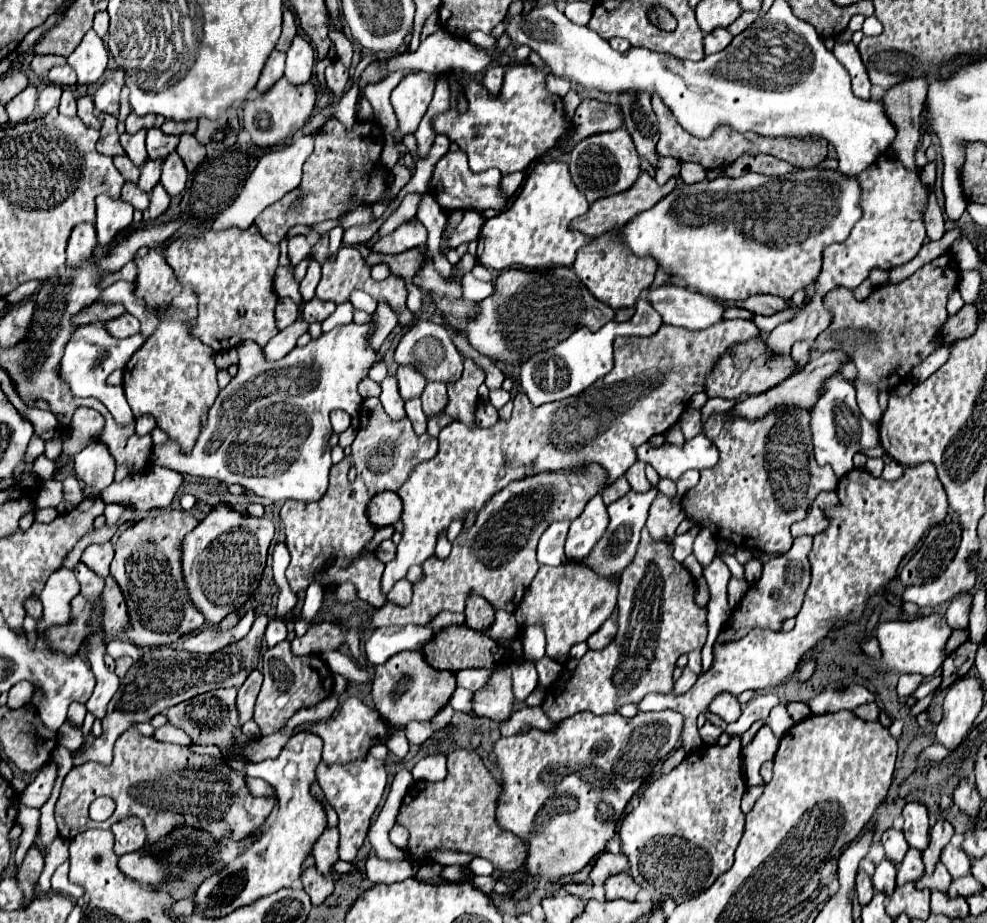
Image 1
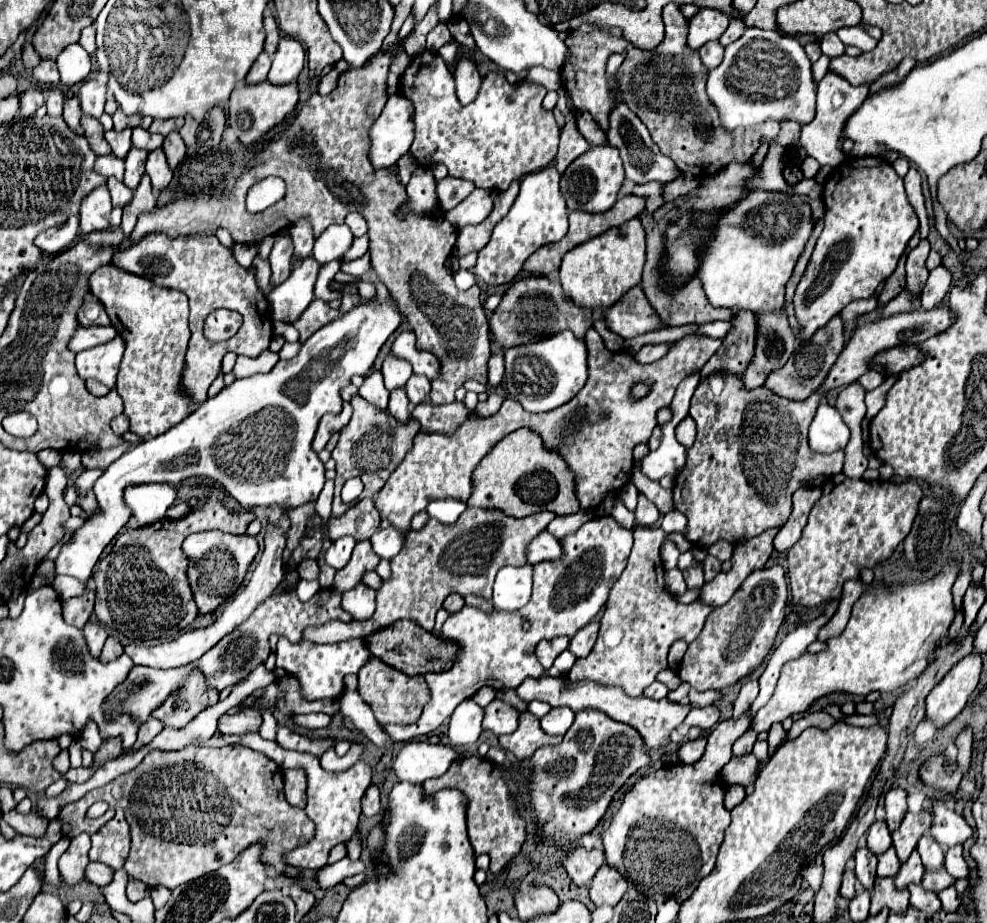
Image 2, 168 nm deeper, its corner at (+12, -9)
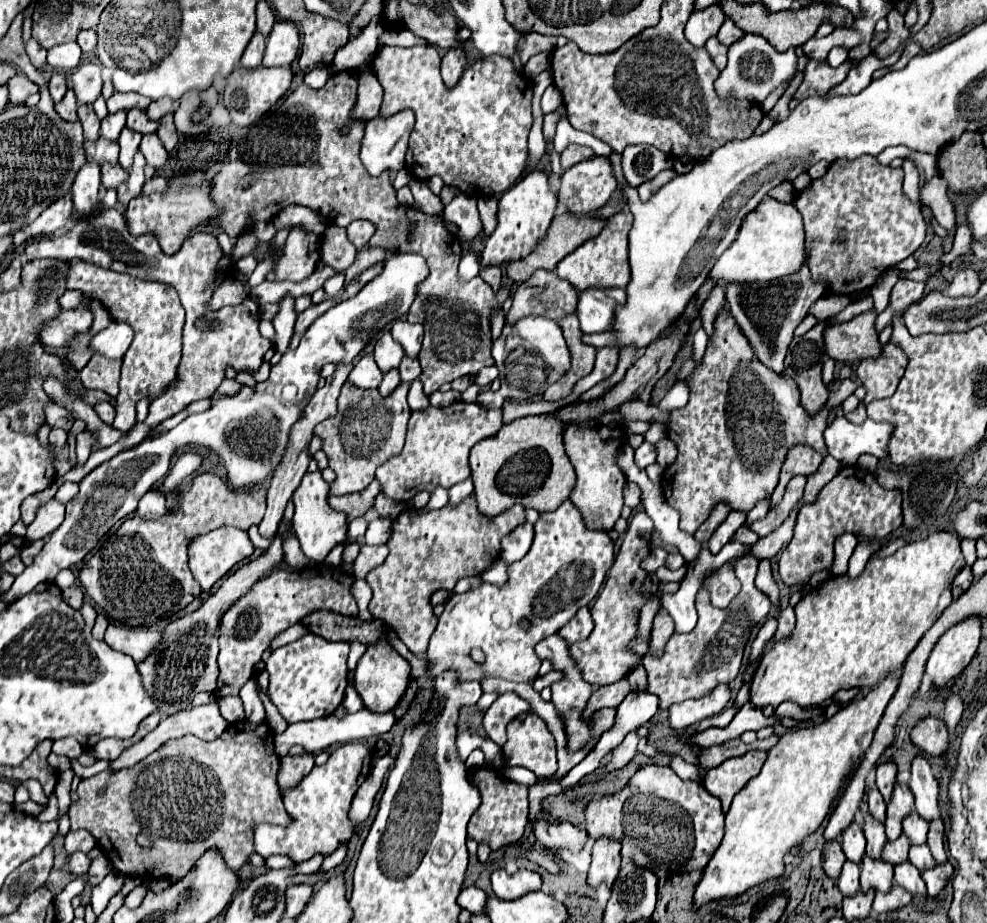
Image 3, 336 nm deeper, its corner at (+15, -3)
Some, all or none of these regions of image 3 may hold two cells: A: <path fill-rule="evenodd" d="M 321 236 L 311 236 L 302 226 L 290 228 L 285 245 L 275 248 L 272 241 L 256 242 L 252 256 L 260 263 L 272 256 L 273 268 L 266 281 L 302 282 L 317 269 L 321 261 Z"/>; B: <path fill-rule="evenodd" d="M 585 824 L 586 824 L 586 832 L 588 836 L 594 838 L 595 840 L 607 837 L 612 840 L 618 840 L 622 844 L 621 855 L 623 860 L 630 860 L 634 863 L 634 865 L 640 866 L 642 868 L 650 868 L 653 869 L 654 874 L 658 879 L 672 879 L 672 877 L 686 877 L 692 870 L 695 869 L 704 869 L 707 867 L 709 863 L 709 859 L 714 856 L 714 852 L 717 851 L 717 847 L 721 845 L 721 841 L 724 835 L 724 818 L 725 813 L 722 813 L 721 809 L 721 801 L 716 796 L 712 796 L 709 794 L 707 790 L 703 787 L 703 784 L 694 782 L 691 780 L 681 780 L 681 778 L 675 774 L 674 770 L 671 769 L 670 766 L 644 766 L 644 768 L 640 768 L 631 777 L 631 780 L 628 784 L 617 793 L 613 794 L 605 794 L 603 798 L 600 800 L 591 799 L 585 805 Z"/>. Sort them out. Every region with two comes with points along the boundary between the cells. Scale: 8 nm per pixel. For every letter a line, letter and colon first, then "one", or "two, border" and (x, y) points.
A: one
B: one

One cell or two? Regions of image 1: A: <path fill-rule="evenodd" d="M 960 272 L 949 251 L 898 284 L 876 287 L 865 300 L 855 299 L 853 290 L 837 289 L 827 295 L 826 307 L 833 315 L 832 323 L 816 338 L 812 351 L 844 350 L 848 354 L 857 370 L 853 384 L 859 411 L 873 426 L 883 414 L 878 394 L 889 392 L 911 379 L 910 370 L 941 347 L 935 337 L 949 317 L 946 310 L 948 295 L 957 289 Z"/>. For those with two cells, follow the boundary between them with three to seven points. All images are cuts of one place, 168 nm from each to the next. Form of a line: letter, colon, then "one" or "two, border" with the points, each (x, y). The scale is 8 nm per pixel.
A: one

